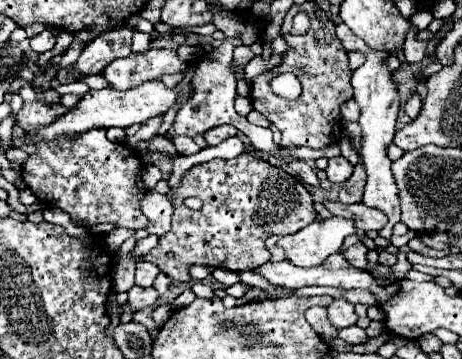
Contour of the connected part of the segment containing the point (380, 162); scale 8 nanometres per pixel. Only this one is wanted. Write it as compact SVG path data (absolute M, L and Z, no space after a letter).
M337 22L337 38L341 40L343 48L347 52L351 50L359 50L367 56L365 64L361 68L357 68L351 76L351 84L353 84L353 100L359 104L361 108L361 116L359 116L359 126L361 126L361 144L359 144L359 160L365 166L367 172L367 184L365 184L365 192L363 192L363 204L371 206L371 208L379 208L387 214L389 222L387 228L379 231L379 236L389 239L391 238L391 228L393 224L399 222L399 200L397 200L397 188L395 188L395 180L391 174L391 160L387 158L387 146L393 142L395 136L395 118L399 112L399 94L397 94L397 86L391 78L391 72L383 66L383 60L389 56L387 52L371 52L371 48L363 46L363 40L359 40L343 22Z

